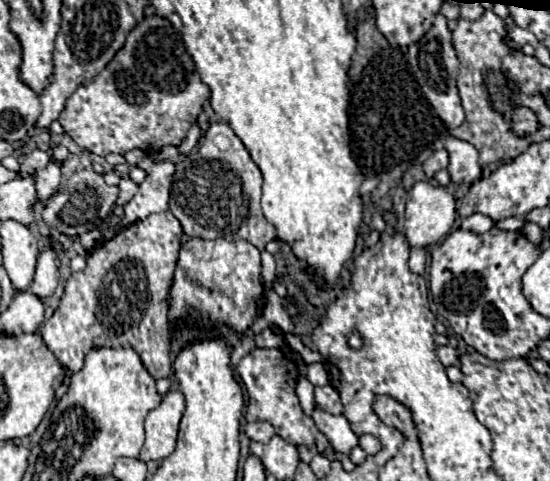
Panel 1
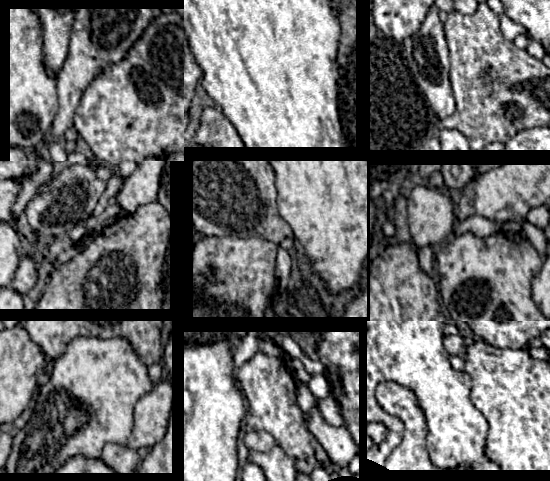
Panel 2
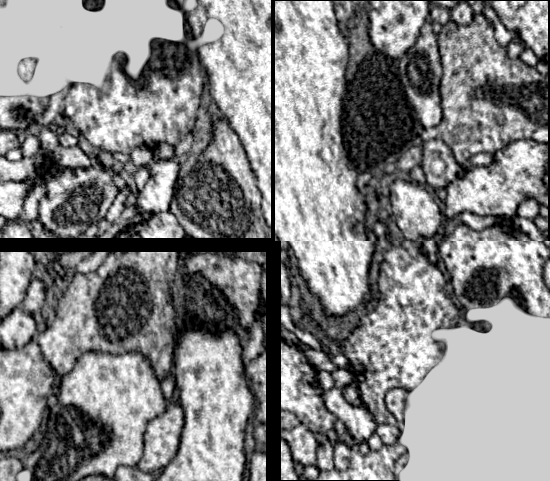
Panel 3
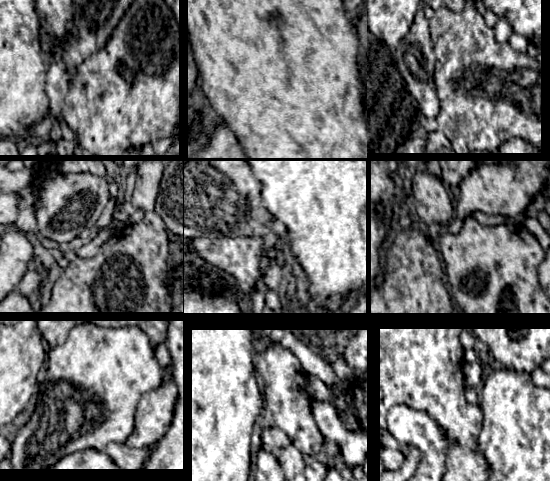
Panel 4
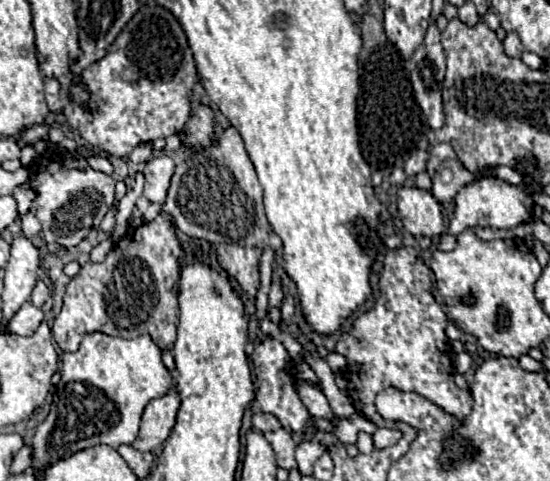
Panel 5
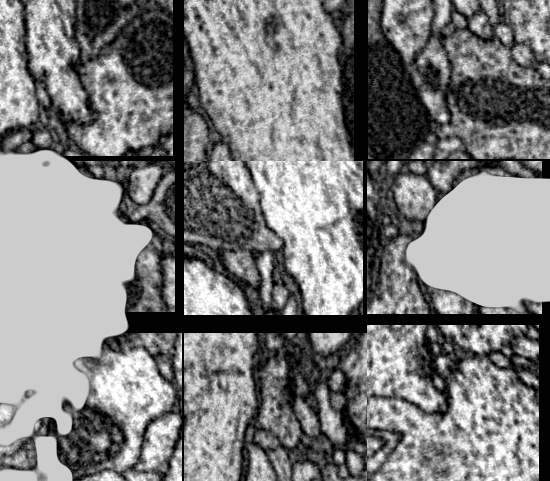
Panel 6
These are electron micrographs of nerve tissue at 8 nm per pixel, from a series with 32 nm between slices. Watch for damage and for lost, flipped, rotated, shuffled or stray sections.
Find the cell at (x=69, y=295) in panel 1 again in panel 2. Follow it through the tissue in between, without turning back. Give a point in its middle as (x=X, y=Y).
(x=115, y=284)

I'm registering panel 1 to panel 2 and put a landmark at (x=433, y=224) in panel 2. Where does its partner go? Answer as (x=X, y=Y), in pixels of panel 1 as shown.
(x=431, y=220)

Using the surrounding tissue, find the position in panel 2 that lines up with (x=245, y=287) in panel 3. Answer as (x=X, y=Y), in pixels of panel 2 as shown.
(x=258, y=267)

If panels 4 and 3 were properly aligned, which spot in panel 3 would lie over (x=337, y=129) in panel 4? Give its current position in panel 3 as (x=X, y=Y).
(x=315, y=136)

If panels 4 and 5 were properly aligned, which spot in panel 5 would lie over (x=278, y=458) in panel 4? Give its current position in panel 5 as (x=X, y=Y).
(x=269, y=443)

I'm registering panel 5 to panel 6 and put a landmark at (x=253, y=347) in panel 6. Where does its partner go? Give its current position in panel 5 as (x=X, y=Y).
(x=247, y=332)

